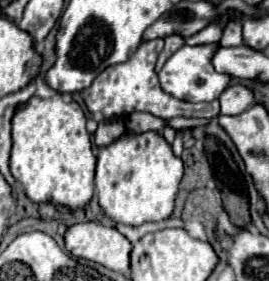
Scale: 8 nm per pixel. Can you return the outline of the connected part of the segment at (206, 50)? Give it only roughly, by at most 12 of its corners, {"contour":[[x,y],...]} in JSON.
{"contour":[[219,43],[183,45],[159,73],[183,101],[213,101],[231,83],[217,73]]}

